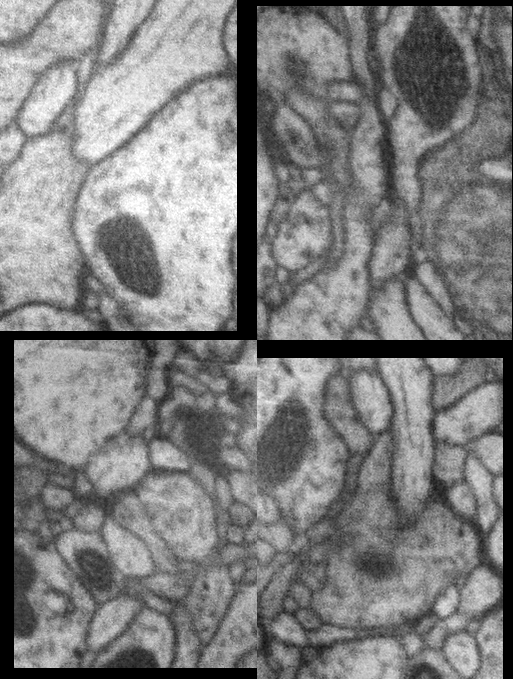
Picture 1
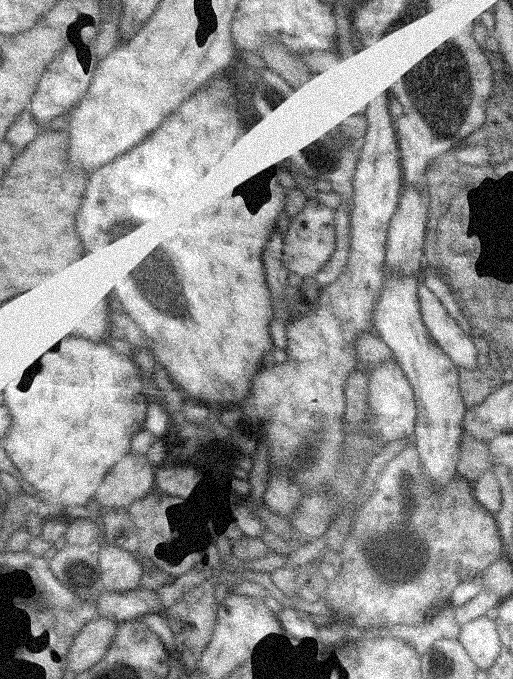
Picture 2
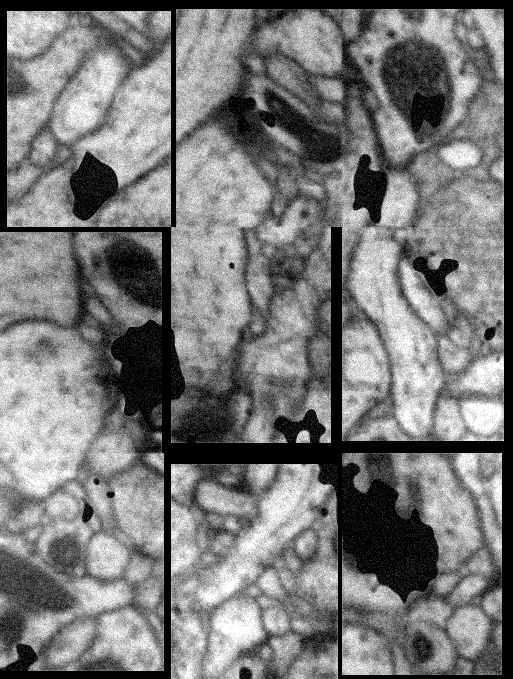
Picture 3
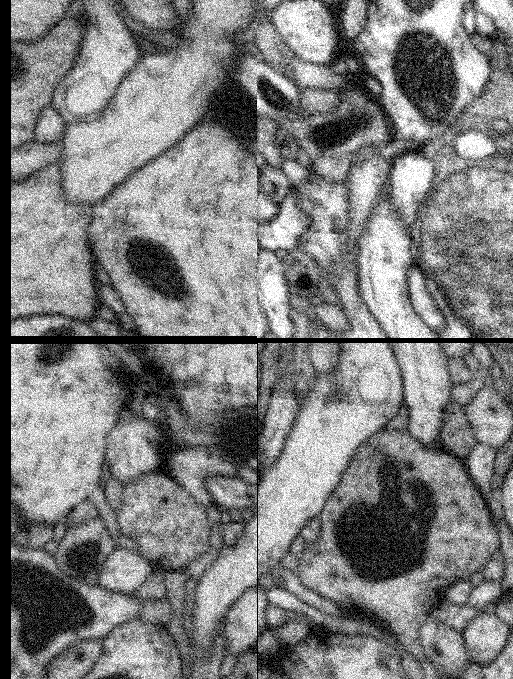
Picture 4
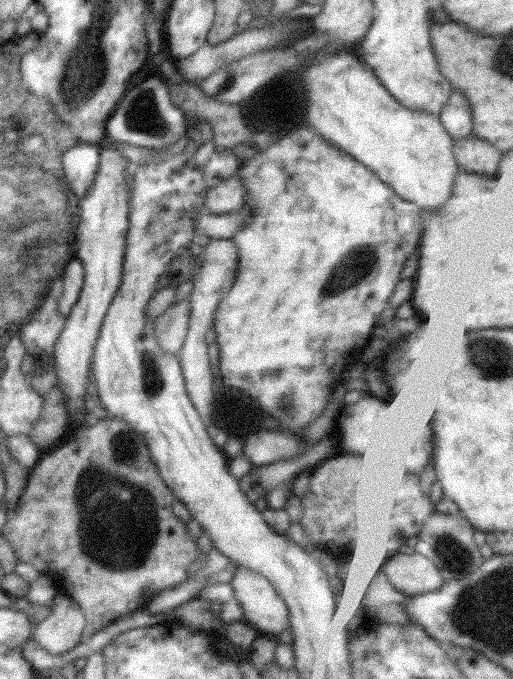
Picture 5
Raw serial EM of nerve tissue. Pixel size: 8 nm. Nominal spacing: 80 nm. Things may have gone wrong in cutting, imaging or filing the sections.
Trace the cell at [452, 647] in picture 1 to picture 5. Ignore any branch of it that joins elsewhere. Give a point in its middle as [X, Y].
[8, 627]

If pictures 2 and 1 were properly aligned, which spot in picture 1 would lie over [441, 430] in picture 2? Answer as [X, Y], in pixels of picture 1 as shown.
[416, 428]

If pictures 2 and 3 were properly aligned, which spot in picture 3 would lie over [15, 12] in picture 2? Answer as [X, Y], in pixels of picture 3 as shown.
[33, 38]

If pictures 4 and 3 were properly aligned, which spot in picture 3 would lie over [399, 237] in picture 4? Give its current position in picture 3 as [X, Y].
[389, 227]

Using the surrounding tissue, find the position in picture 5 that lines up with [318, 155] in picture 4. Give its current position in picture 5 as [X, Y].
[174, 148]

